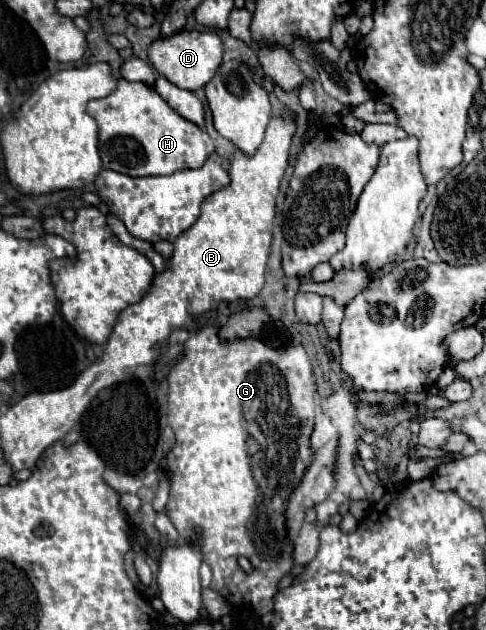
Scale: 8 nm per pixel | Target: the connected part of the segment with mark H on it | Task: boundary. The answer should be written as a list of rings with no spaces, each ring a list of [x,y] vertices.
[[[118,79],[116,89],[108,97],[94,99],[86,105],[86,113],[90,113],[90,117],[94,117],[94,121],[98,123],[98,153],[100,153],[102,165],[118,173],[128,173],[132,177],[172,175],[182,169],[202,167],[208,155],[214,151],[214,143],[206,133],[206,129],[180,117],[150,85],[140,81]]]

